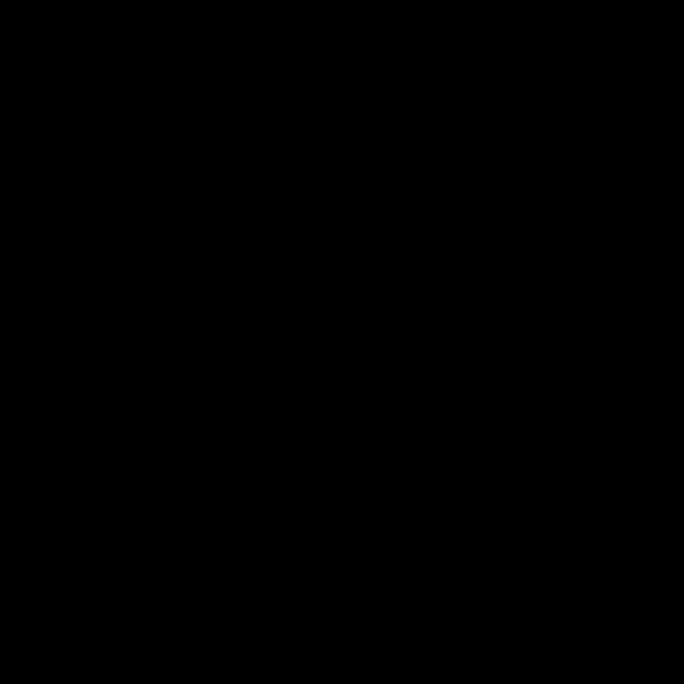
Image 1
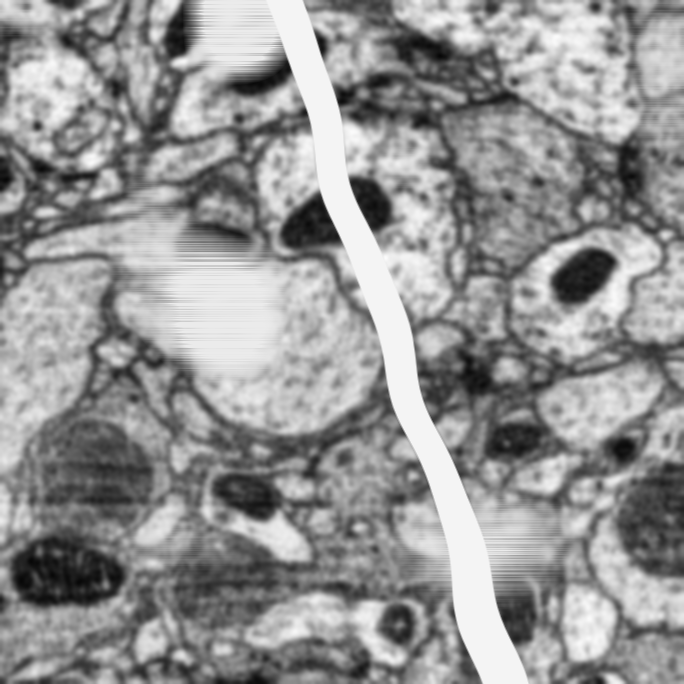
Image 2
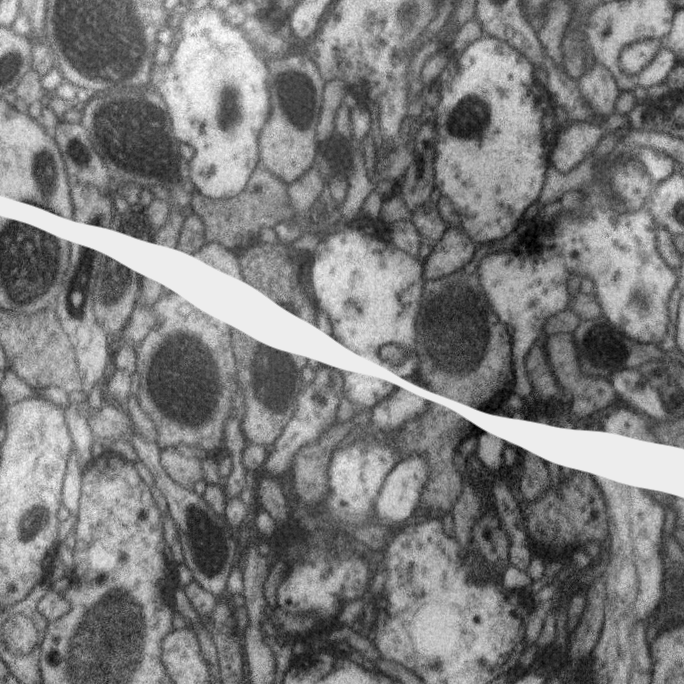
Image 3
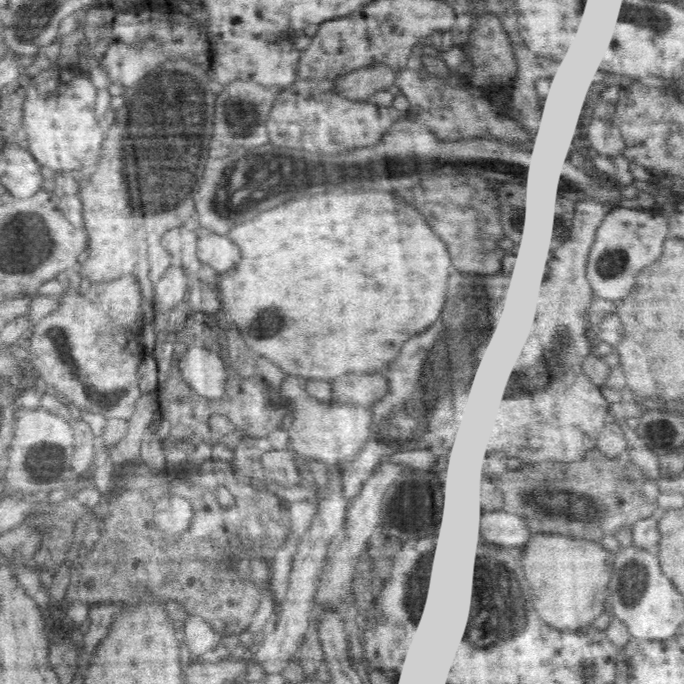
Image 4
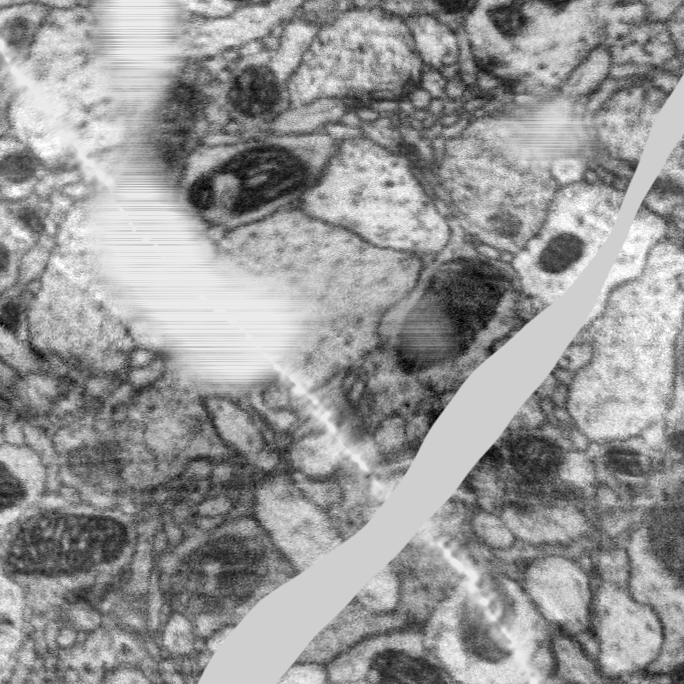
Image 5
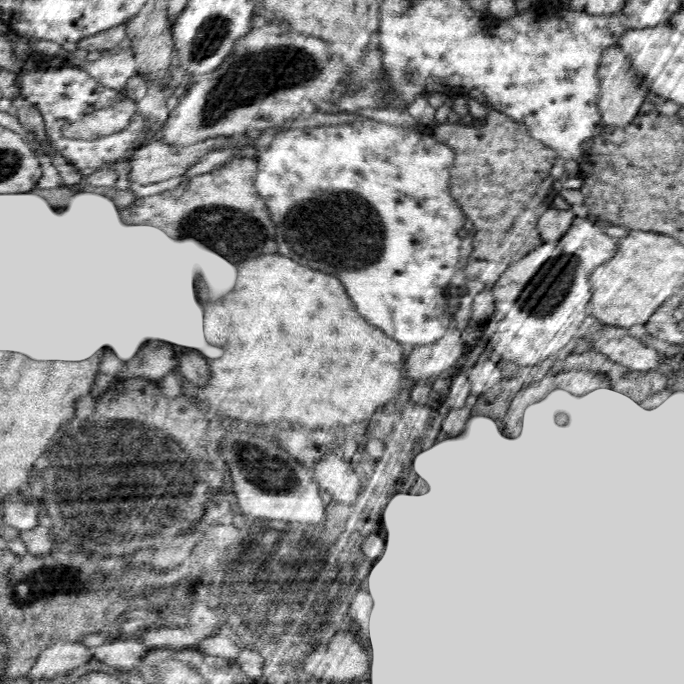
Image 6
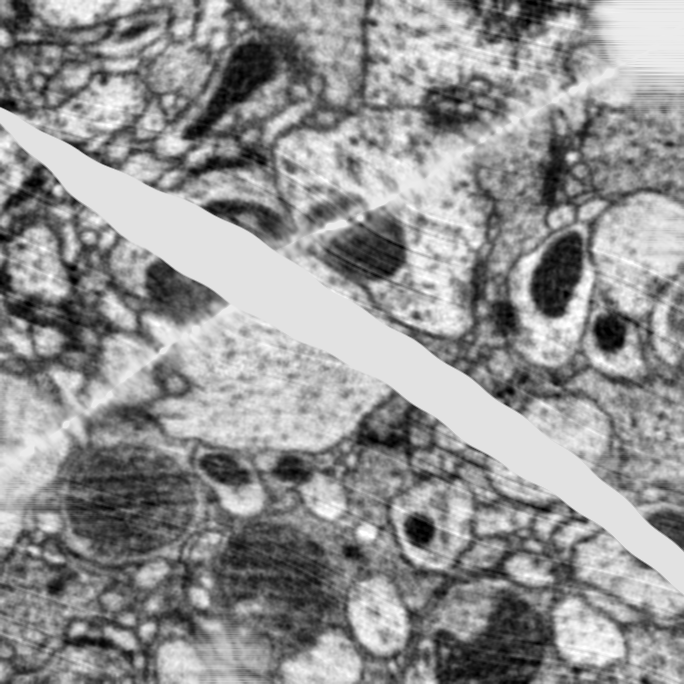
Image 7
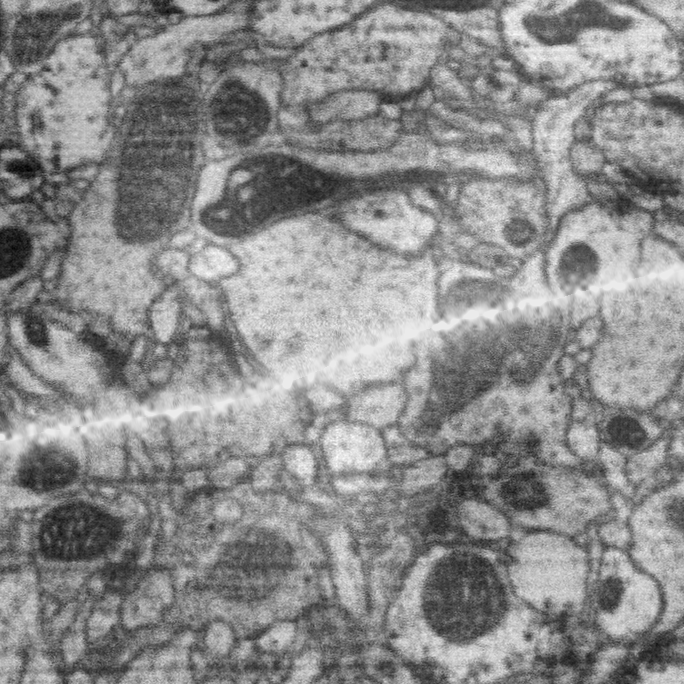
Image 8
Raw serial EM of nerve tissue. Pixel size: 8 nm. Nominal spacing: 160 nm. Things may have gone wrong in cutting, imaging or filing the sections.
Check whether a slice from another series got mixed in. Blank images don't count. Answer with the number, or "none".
3

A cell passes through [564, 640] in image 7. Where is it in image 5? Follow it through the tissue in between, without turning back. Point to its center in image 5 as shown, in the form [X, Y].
[629, 637]

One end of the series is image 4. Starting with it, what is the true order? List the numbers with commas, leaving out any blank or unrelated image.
4, 8, 5, 2, 6, 7

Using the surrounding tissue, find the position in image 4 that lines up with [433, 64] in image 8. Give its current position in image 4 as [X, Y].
[420, 56]

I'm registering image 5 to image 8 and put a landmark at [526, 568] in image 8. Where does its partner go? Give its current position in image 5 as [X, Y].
[543, 584]

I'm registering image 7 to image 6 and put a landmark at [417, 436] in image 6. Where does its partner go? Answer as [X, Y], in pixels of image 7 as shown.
[409, 446]

